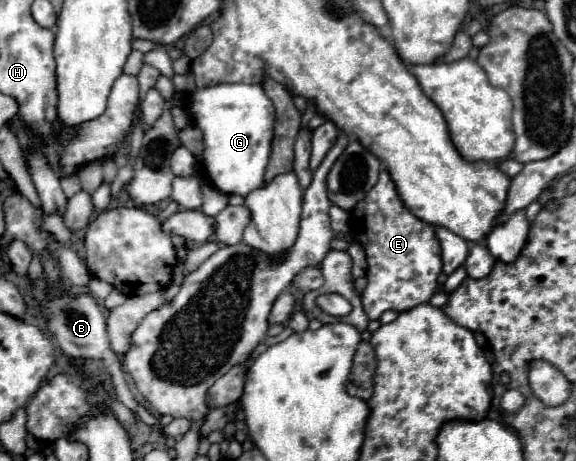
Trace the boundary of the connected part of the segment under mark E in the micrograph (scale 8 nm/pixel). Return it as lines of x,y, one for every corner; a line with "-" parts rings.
386,169
380,171
378,183
354,207
350,231
366,251
368,285
362,293
362,305
368,319
380,319
380,315
388,309
408,311
420,303
430,301
442,271
440,243
436,239
434,227
420,221
406,209

